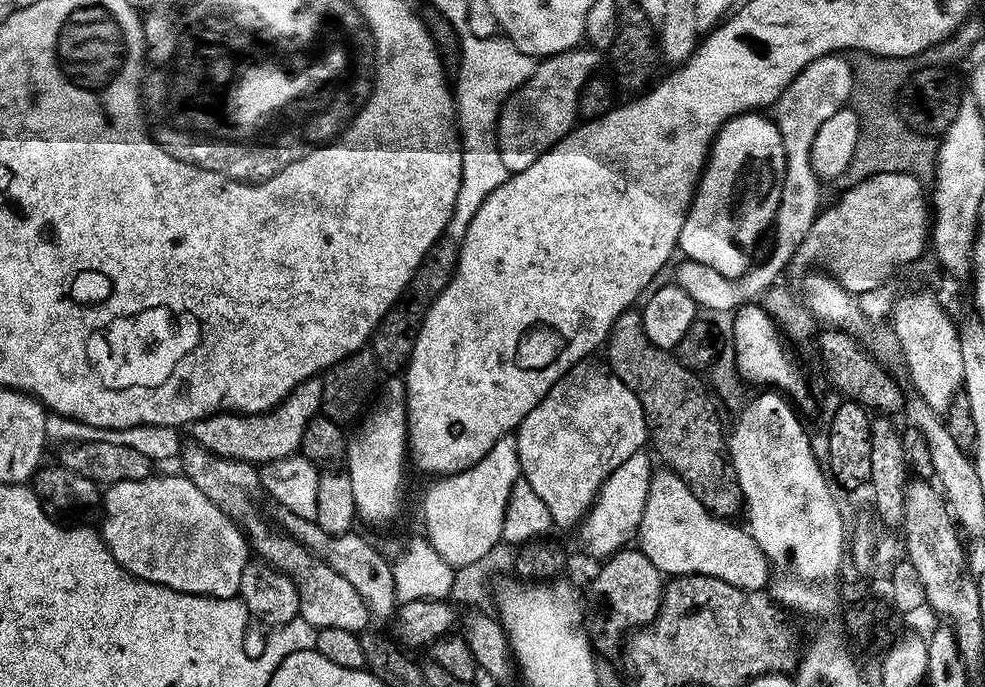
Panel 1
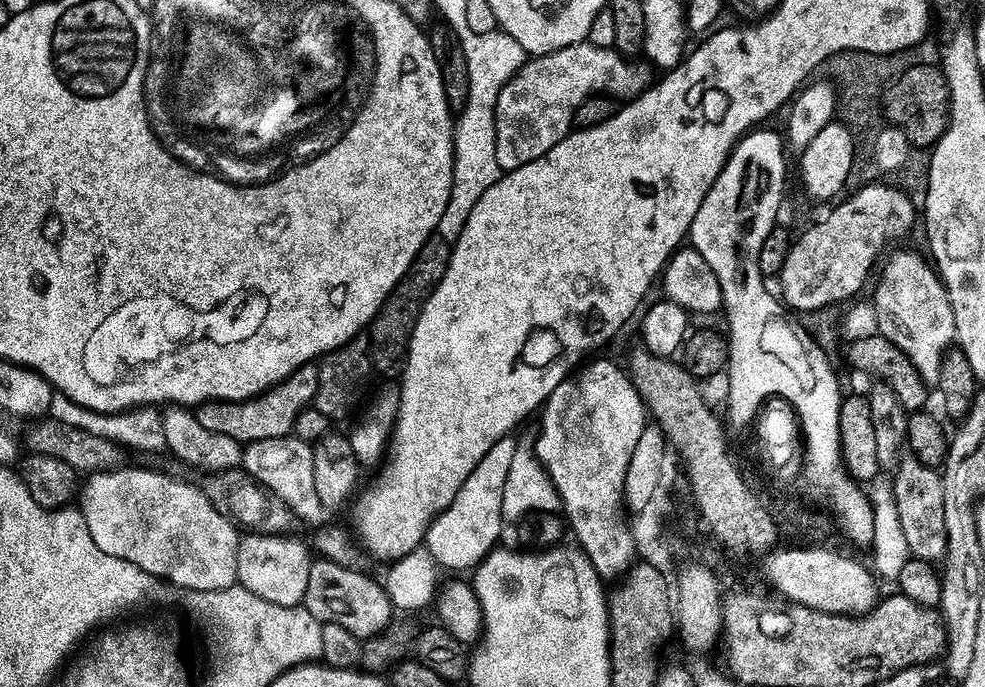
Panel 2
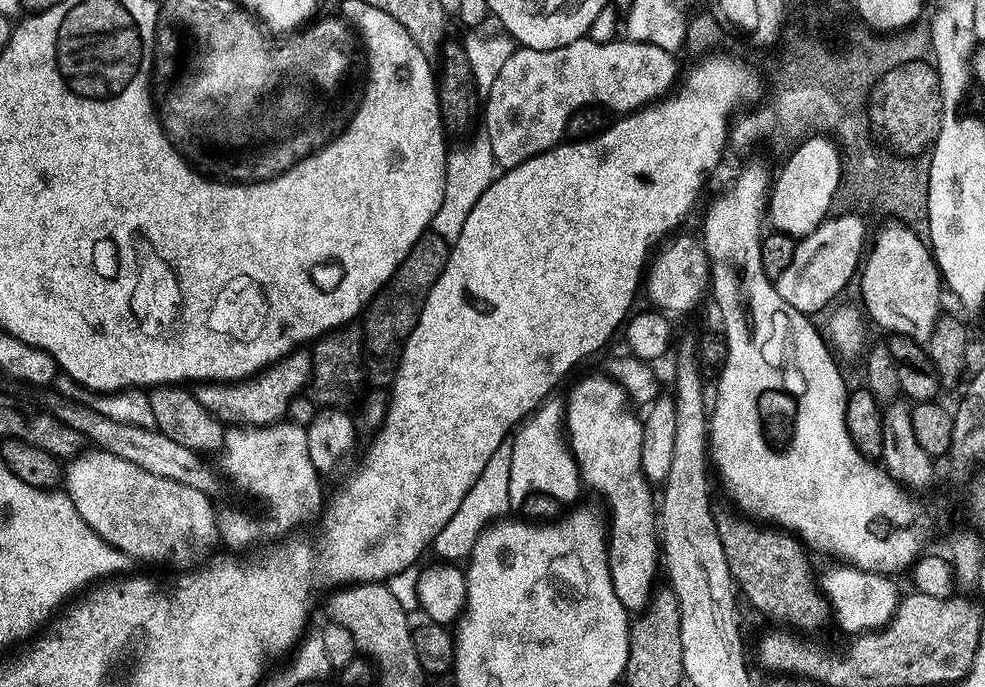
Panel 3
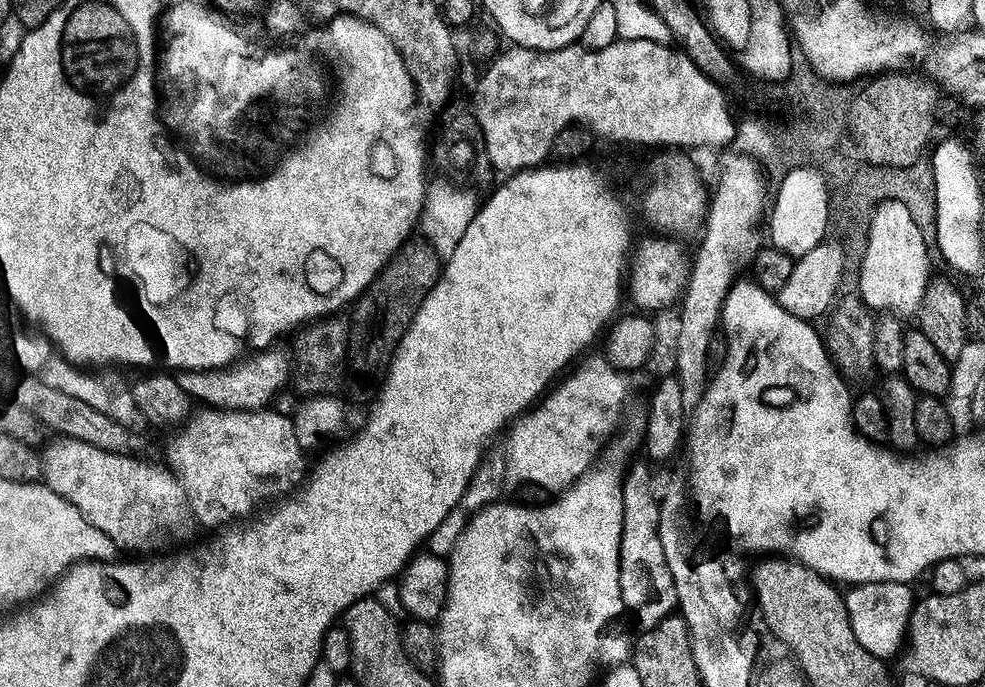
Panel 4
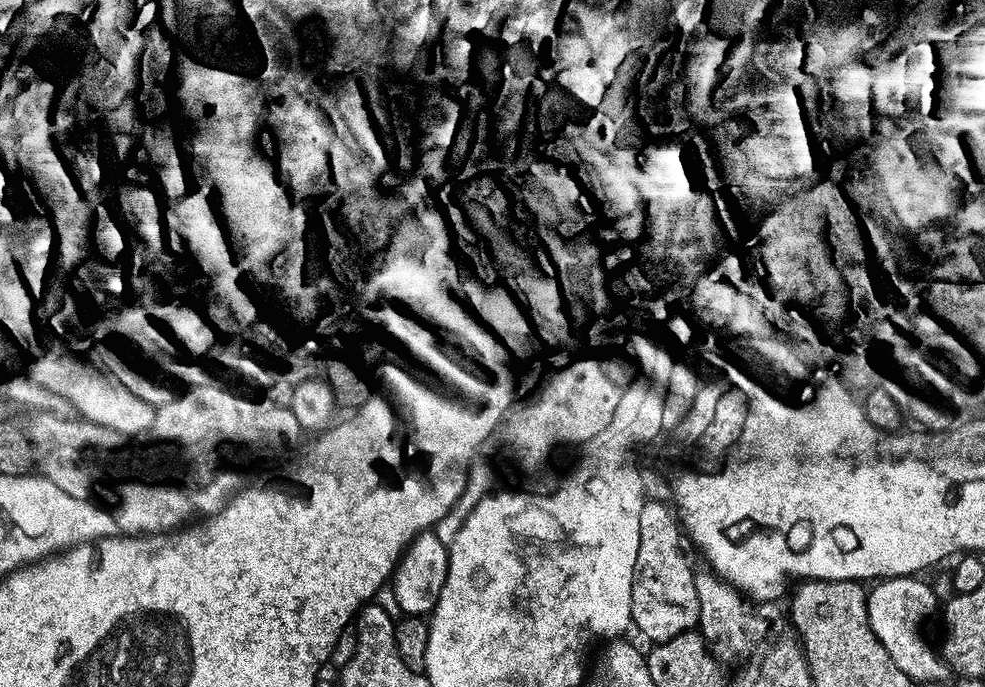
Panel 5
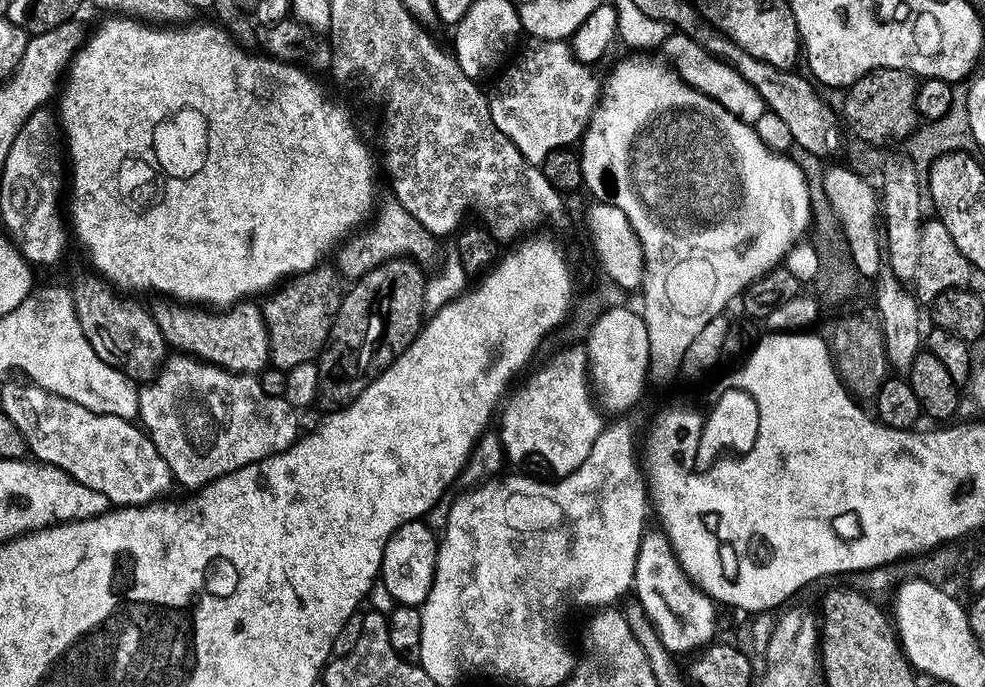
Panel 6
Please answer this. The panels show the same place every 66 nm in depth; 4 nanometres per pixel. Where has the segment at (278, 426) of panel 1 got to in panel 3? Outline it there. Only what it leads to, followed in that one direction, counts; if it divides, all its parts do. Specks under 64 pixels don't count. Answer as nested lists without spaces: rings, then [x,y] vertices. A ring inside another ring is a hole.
[[[297,350],[268,365],[263,372],[237,383],[225,386],[216,382],[211,385],[212,404],[210,411],[217,420],[228,426],[259,426],[283,421],[293,398],[309,387],[312,378],[312,354],[308,350]]]

